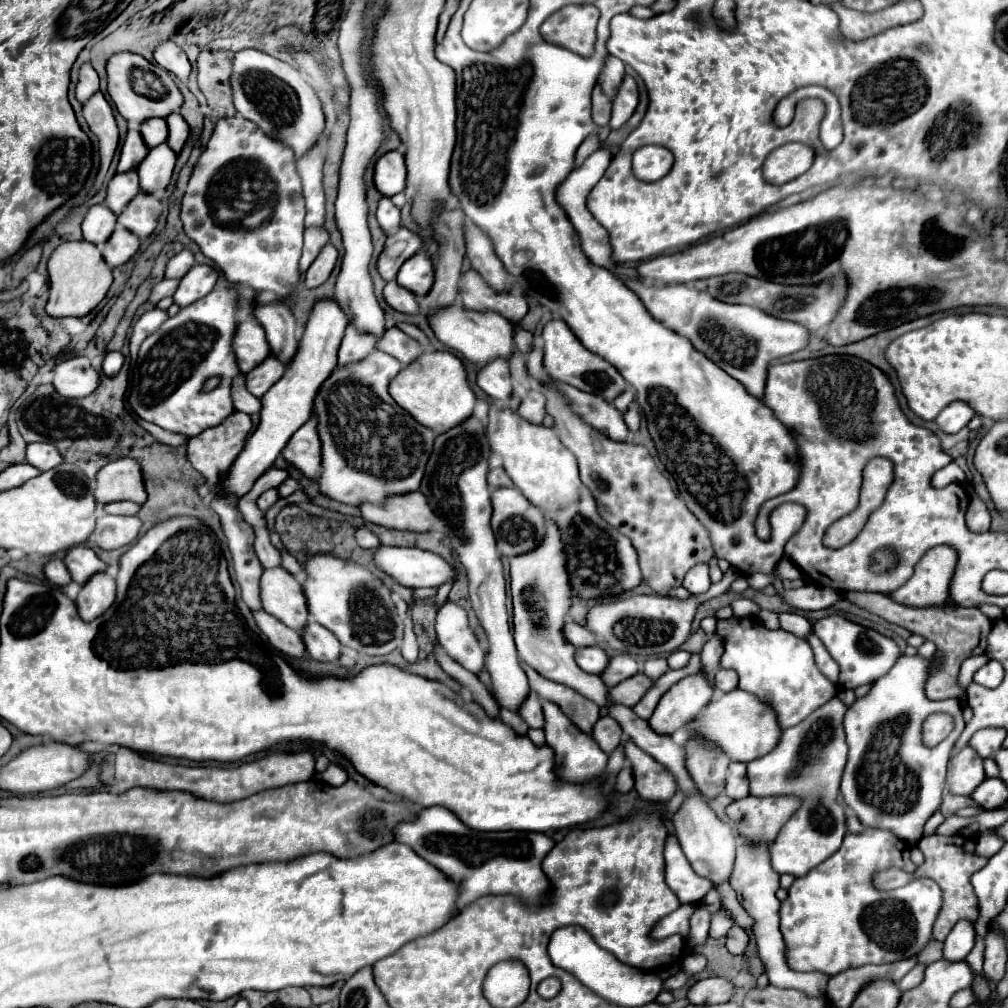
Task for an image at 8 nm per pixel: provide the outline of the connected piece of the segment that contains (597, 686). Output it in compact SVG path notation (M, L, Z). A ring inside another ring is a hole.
M548 521L548 535L536 551L510 559L510 577L514 597L514 641L518 647L520 661L530 665L542 677L576 689L580 695L594 701L596 705L606 705L608 687L604 687L598 675L584 673L580 671L580 667L576 667L576 647L572 647L562 635L564 615L568 613L572 591L568 587L568 575L564 571L560 535L552 521Z

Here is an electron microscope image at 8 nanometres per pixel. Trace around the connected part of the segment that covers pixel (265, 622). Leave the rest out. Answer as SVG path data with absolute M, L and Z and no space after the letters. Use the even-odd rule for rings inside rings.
M258 611L254 613L254 619L260 627L260 631L268 637L270 645L282 653L282 655L288 655L288 657L294 657L294 659L304 659L308 657L306 655L306 645L300 637L300 633L284 627L284 623L276 621L272 615L268 615L266 611Z

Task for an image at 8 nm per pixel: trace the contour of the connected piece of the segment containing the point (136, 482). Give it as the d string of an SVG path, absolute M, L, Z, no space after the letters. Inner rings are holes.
M122 457L104 465L96 475L96 501L110 503L110 501L136 501L144 503L148 499L146 483L142 477L142 467L138 459Z

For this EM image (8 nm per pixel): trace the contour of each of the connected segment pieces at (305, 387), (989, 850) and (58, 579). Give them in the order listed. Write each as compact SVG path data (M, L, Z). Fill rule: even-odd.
M322 299L320 303L316 303L310 315L310 321L306 325L304 337L300 341L298 353L294 355L292 363L286 367L284 377L262 397L260 425L252 433L252 437L246 441L246 447L234 461L234 467L230 467L226 477L220 481L218 491L236 493L238 497L244 497L248 489L252 489L254 481L272 467L274 459L282 453L284 443L288 443L292 433L310 419L314 397L320 385L324 383L324 379L328 379L328 375L336 367L336 353L338 353L346 325L348 325L348 317L340 311L336 301Z
M982 831L978 843L976 843L976 855L982 857L992 857L1000 847L1004 845L1004 841L994 833L994 831Z
M54 559L54 561L46 563L46 565L44 565L44 573L46 573L48 581L52 581L52 583L58 585L58 587L66 587L66 585L72 581L66 565L64 565L60 559Z

